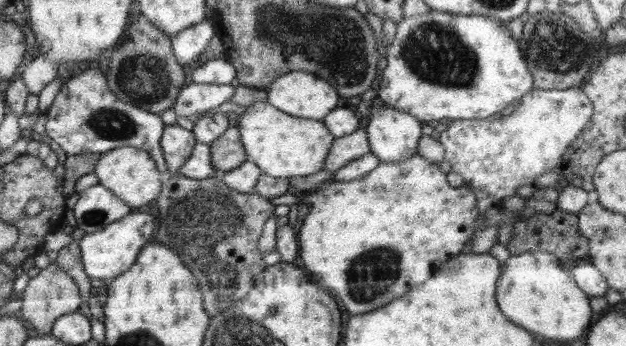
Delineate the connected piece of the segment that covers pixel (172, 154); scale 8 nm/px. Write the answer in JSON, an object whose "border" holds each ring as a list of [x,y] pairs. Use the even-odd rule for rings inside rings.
{"border":[[[173,124],[164,127],[160,143],[167,171],[179,174],[181,165],[191,157],[197,142],[192,131]]]}

